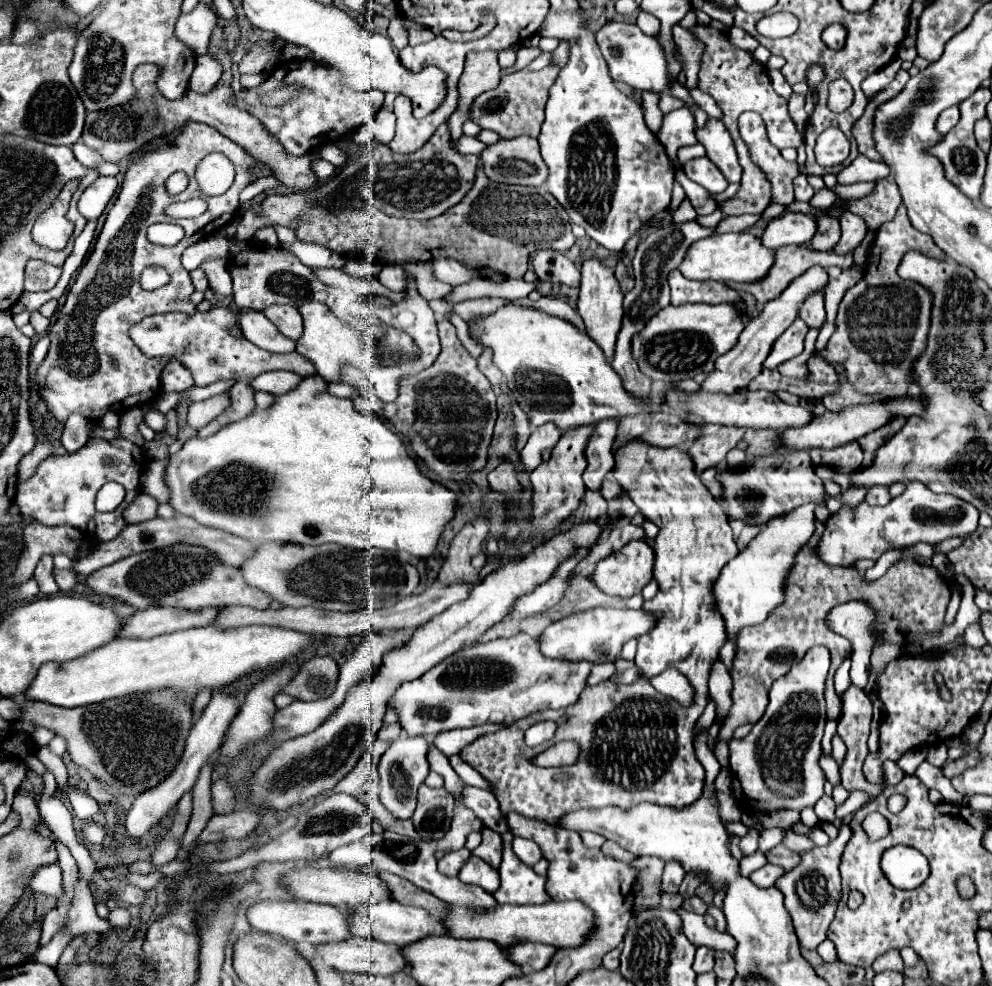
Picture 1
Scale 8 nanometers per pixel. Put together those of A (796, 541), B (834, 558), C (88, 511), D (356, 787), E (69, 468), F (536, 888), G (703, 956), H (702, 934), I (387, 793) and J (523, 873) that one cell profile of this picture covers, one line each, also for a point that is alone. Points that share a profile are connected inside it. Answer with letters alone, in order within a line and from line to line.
A
B
C E
D
F J
G
H
I

